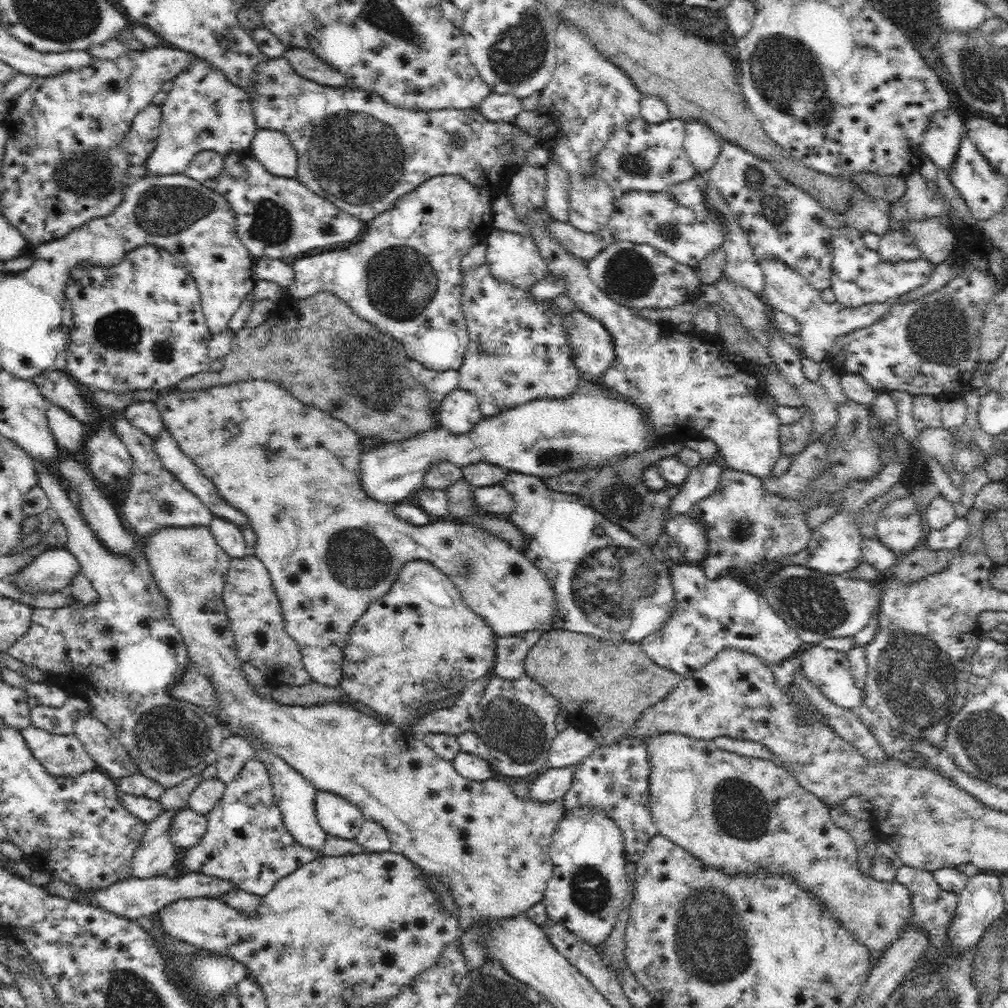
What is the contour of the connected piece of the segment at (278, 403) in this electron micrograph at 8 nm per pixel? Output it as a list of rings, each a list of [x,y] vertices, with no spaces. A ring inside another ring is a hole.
[[[263,379],[234,382],[195,391],[181,391],[178,388],[170,388],[169,392],[164,393],[164,391],[161,391],[155,405],[160,411],[165,428],[172,435],[174,441],[178,443],[180,451],[184,452],[188,458],[191,458],[198,465],[198,468],[212,481],[212,484],[216,485],[218,493],[224,497],[224,500],[230,506],[242,511],[248,517],[249,524],[257,536],[257,543],[251,553],[264,563],[270,573],[274,591],[278,595],[278,599],[280,599],[284,628],[286,633],[298,643],[302,653],[302,662],[305,669],[310,673],[312,681],[332,687],[339,686],[339,682],[343,678],[342,658],[344,658],[344,649],[342,648],[346,646],[348,632],[352,630],[356,620],[366,612],[372,602],[381,599],[386,593],[390,592],[390,588],[398,578],[400,569],[407,562],[413,560],[431,562],[438,570],[449,576],[456,589],[460,591],[460,595],[469,606],[469,609],[478,614],[480,618],[483,618],[484,622],[490,626],[498,637],[512,636],[516,633],[522,634],[522,632],[528,632],[528,630],[541,630],[542,633],[545,633],[552,629],[554,614],[556,614],[553,587],[546,579],[546,575],[528,560],[524,552],[518,551],[512,545],[508,545],[506,540],[496,535],[490,535],[480,525],[472,523],[456,522],[444,518],[436,519],[424,526],[414,526],[398,518],[393,513],[392,505],[370,498],[359,481],[360,455],[364,452],[361,444],[362,436],[352,430],[344,421],[334,418],[316,406],[303,403],[301,400],[294,398],[290,391],[274,382],[264,381]]]

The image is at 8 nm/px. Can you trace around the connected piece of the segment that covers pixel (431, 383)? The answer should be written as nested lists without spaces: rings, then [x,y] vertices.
[[[410,358],[405,363],[412,377],[426,388],[433,408],[438,409],[446,394],[459,388],[459,372],[456,370],[432,371]]]

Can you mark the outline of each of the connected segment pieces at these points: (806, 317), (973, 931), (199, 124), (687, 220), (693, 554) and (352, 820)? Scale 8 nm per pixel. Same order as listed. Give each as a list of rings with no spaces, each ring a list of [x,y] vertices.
[[[765,258],[761,262],[761,267],[765,282],[764,295],[768,301],[768,307],[784,312],[799,324],[799,336],[802,339],[801,353],[815,362],[824,361],[841,335],[875,324],[891,310],[894,302],[898,302],[894,300],[860,307],[846,307],[838,302],[826,304],[820,298],[821,290],[812,287],[796,269],[792,269],[780,259]]]
[[[981,871],[968,878],[966,886],[959,892],[959,901],[957,902],[956,912],[952,926],[948,930],[949,938],[945,944],[953,952],[966,952],[980,942],[986,930],[1005,913],[1005,900],[1001,891],[1001,882],[997,872]]]
[[[197,57],[192,60],[186,72],[178,74],[172,81],[172,89],[167,92],[167,99],[161,105],[162,119],[156,148],[144,162],[150,175],[184,174],[190,161],[201,150],[215,150],[218,154],[224,155],[232,150],[249,149],[258,128],[246,89],[233,85],[222,71]]]
[[[695,174],[686,182],[679,182],[672,189],[662,192],[624,192],[614,202],[612,216],[600,234],[584,234],[567,220],[552,219],[549,222],[551,237],[555,238],[576,258],[591,261],[608,246],[620,241],[646,244],[673,258],[676,262],[697,267],[716,248],[723,246],[724,229],[716,213],[704,205],[704,190],[708,177]]]
[[[689,515],[670,516],[666,519],[664,532],[679,546],[681,558],[690,562],[702,562],[707,555],[707,535]]]
[[[317,791],[315,810],[317,822],[326,834],[346,840],[357,838],[364,816],[352,802],[333,793]]]

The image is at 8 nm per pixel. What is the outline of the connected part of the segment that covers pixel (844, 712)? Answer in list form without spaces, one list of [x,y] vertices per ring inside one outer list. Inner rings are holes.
[[[801,670],[794,672],[792,682],[796,683],[802,693],[810,699],[810,704],[814,704],[816,708],[820,709],[825,722],[834,729],[834,732],[844,740],[851,742],[862,756],[874,764],[888,760],[889,756],[886,751],[880,746],[871,730],[868,730],[867,725],[861,721],[856,710],[838,706],[828,700],[811,684]]]

